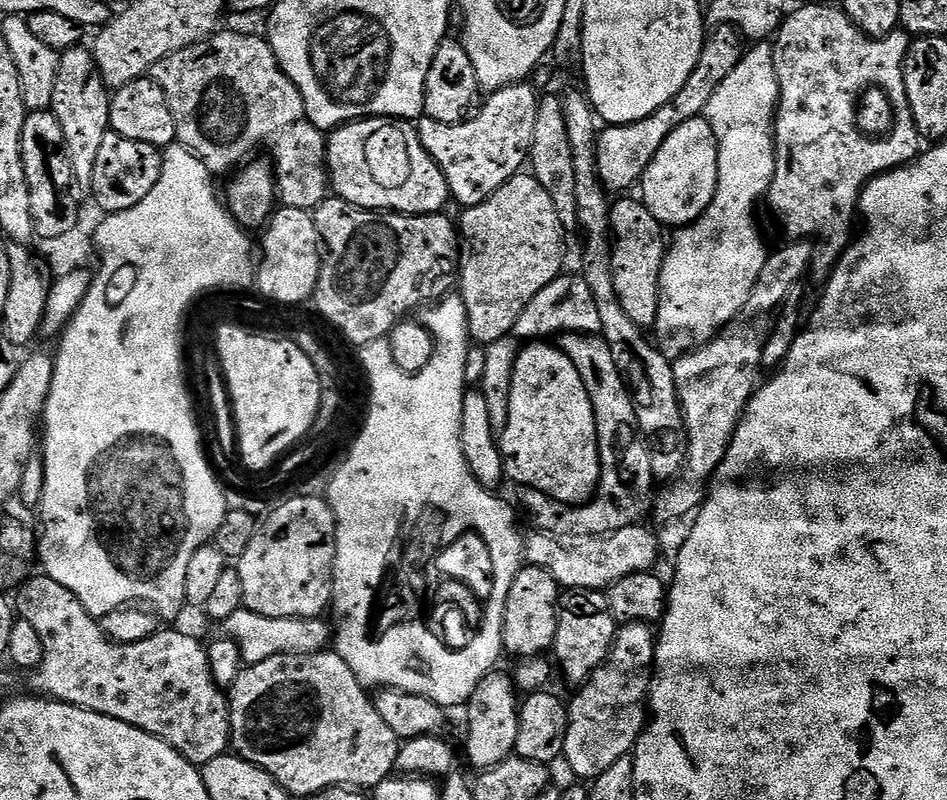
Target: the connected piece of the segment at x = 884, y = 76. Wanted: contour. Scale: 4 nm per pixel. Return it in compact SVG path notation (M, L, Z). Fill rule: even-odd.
M808 4L797 12L789 11L771 41L780 102L776 106L774 125L776 169L766 193L766 204L772 207L777 222L784 227L788 238L796 242L805 238L815 242L811 275L821 278L831 276L837 260L844 255L850 243L848 231L852 228L852 219L857 219L860 196L866 185L883 172L912 163L922 151L922 137L916 128L914 114L910 114L910 102L906 98L904 59L909 43L910 37L903 30L879 38L868 36L861 28L854 26L843 7L831 8L828 4ZM877 82L892 103L895 127L887 136L872 139L864 136L856 126L856 106L863 90Z

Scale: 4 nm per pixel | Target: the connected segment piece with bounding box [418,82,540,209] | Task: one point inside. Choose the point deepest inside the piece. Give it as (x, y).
(478, 156)

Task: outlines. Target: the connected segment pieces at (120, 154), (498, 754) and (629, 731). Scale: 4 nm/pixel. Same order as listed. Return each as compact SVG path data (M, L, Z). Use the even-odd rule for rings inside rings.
M108 131L106 138L102 138L102 147L98 149L98 159L95 160L92 171L90 191L97 206L112 214L130 210L130 206L138 206L138 202L142 202L142 198L154 190L154 182L158 182L163 161L161 149Z
M493 670L479 684L466 705L466 756L477 771L488 771L511 757L517 746L520 700L515 681L501 670Z
M624 622L616 629L616 637L607 660L595 668L592 677L579 685L577 694L568 704L568 725L566 726L566 746L562 757L568 763L570 771L580 782L597 780L618 758L632 756L636 743L644 732L644 726L650 716L649 700L652 690L652 677L656 666L656 637L653 625L639 622Z

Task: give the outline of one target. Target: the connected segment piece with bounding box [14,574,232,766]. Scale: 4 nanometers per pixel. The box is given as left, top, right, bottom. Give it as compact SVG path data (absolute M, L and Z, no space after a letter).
M36 574L31 579L22 584L14 596L14 608L18 613L19 619L30 622L30 626L34 626L35 632L40 639L40 645L44 653L40 659L40 665L34 670L36 676L32 680L32 684L37 693L45 698L61 700L63 704L73 704L79 708L85 708L91 712L97 712L103 716L114 718L118 722L126 722L130 726L134 726L138 730L142 730L146 734L150 734L154 738L158 738L162 742L170 745L178 754L182 754L182 758L186 758L190 763L197 766L203 766L214 762L214 758L225 755L229 751L232 742L232 731L230 730L230 710L228 709L228 698L225 689L220 688L212 680L210 674L210 666L208 665L208 649L202 643L199 644L194 637L188 632L164 632L157 630L150 638L146 638L142 642L130 642L129 644L115 644L109 636L100 628L100 621L97 617L91 616L86 610L86 606L82 602L78 602L78 598L66 586L54 582L54 578L43 574Z

